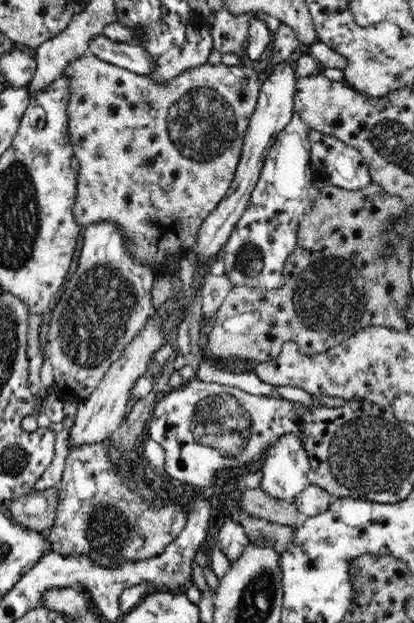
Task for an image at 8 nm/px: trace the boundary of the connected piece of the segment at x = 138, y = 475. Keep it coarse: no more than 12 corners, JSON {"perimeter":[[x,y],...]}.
{"perimeter":[[70,448],[51,552],[100,566],[159,556],[188,515],[144,502],[139,451]]}

